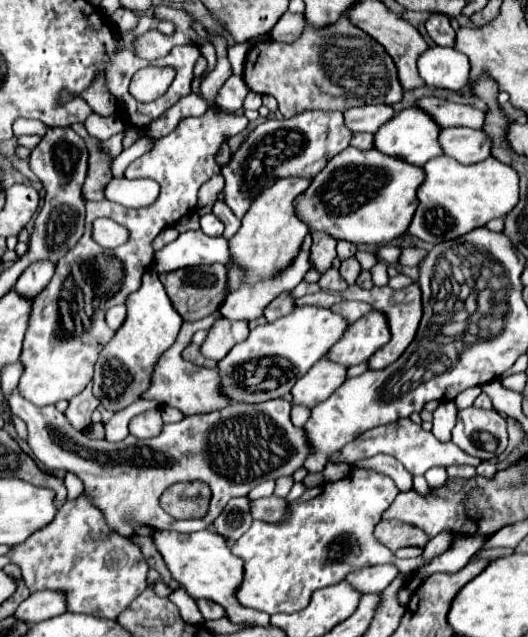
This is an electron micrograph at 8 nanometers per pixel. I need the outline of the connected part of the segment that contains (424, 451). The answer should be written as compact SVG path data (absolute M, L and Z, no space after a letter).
M409 417L405 419L399 419L399 421L393 421L393 423L387 423L387 425L379 425L375 429L369 429L367 433L361 433L361 437L357 437L351 445L345 445L339 453L333 453L331 459L333 461L339 461L339 463L355 463L355 461L361 461L361 459L369 459L377 453L387 453L387 455L393 455L395 459L399 459L405 469L411 473L411 475L425 475L427 469L435 467L435 465L443 465L443 467L449 467L450 465L473 465L477 467L481 461L479 457L471 457L467 453L463 453L457 445L453 445L451 441L445 445L441 443L439 439L433 437L433 433L427 433L421 429L421 425L413 423Z

